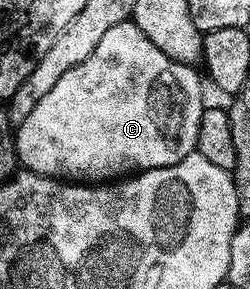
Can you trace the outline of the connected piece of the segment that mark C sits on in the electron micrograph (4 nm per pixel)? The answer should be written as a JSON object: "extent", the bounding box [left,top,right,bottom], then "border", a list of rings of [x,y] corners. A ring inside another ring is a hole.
{"extent":[17,21,204,185],"border":[[[133,21],[112,25],[112,29],[108,29],[108,33],[104,33],[104,38],[101,39],[100,45],[96,45],[94,52],[83,63],[76,65],[76,69],[68,69],[68,73],[64,73],[64,77],[60,77],[60,81],[56,81],[56,85],[52,85],[51,91],[46,96],[40,97],[36,109],[32,109],[32,113],[28,113],[28,117],[24,117],[24,121],[17,124],[19,164],[25,170],[35,171],[38,175],[49,175],[52,179],[85,181],[90,185],[98,185],[103,181],[117,180],[127,173],[151,171],[157,167],[176,165],[176,161],[184,161],[184,157],[188,157],[197,148],[200,117],[204,110],[204,102],[202,103],[203,76],[201,74],[198,76],[194,70],[195,68],[191,64],[177,63],[172,61],[172,57],[160,53],[160,49],[156,49],[156,45],[152,45],[152,41],[148,41],[148,37],[144,37],[142,30]]]}

